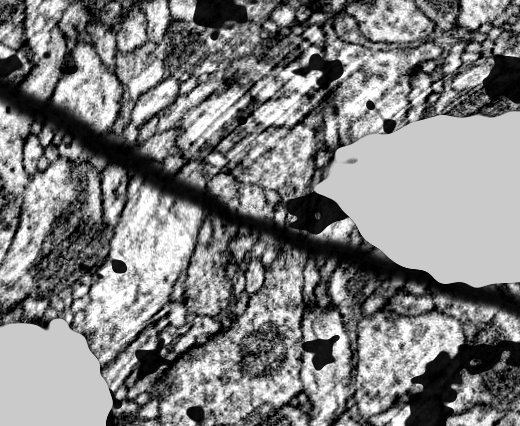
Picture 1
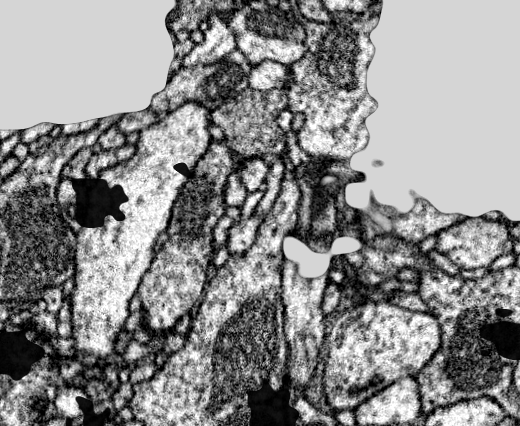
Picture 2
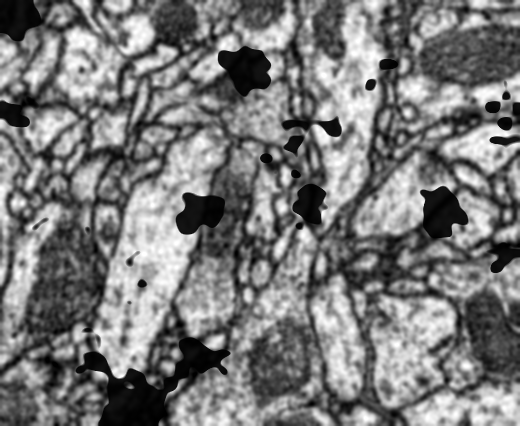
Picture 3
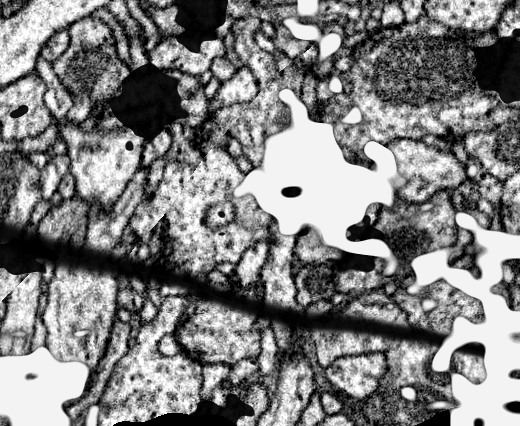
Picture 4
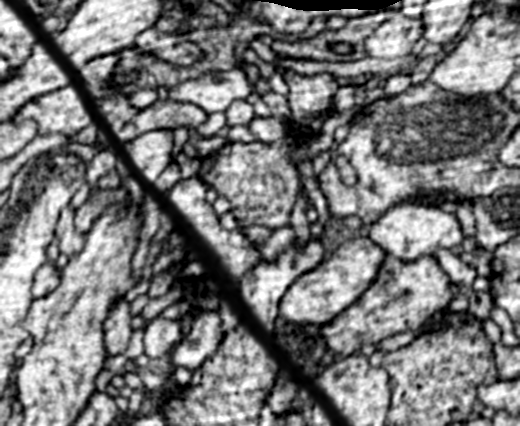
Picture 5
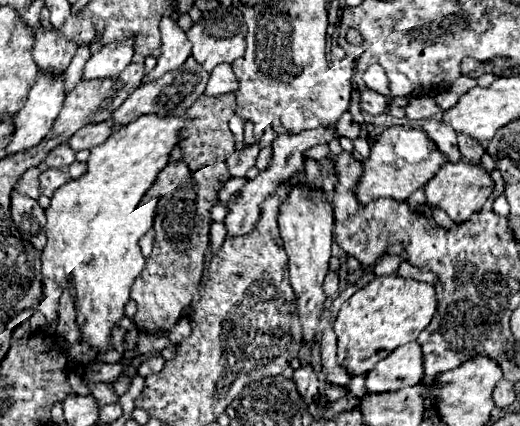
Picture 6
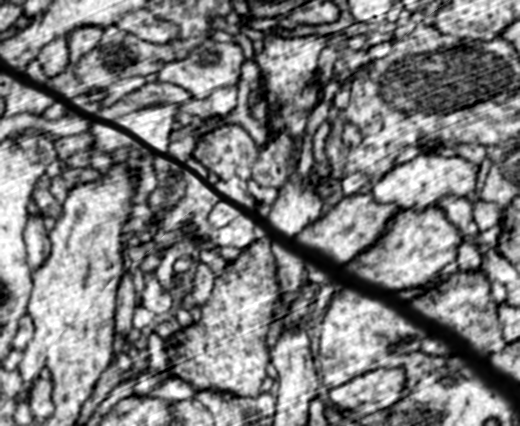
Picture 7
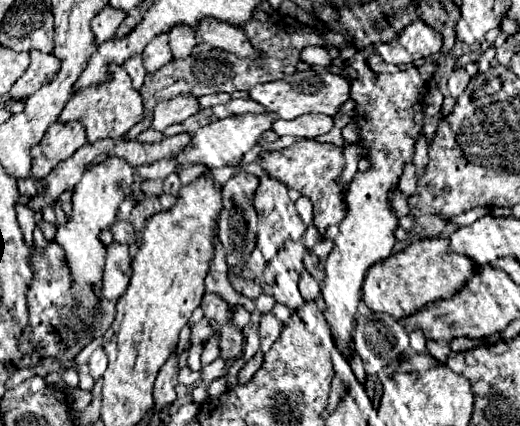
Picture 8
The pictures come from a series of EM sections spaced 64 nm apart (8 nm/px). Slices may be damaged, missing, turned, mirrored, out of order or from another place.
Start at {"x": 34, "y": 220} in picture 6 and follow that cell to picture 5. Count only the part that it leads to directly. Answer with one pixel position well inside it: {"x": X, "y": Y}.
{"x": 47, "y": 278}

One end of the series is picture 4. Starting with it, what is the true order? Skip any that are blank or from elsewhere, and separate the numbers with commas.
4, 5, 7, 8, 1, 3, 2, 6

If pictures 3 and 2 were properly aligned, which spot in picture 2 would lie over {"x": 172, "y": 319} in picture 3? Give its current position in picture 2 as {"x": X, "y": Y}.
{"x": 141, "y": 295}

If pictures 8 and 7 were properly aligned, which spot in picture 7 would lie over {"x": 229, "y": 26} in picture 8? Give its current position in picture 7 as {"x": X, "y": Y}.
{"x": 132, "y": 5}

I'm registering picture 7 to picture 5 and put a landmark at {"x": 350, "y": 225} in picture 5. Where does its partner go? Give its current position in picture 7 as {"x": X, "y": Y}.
{"x": 345, "y": 185}

